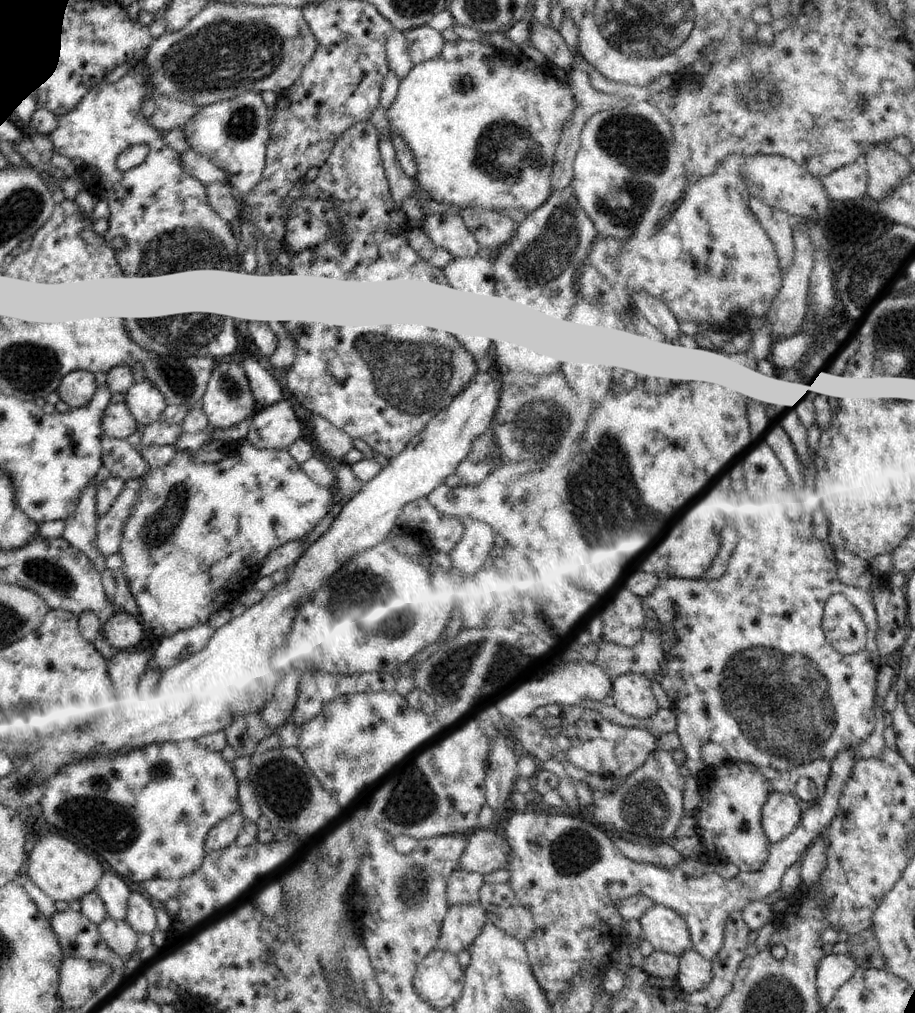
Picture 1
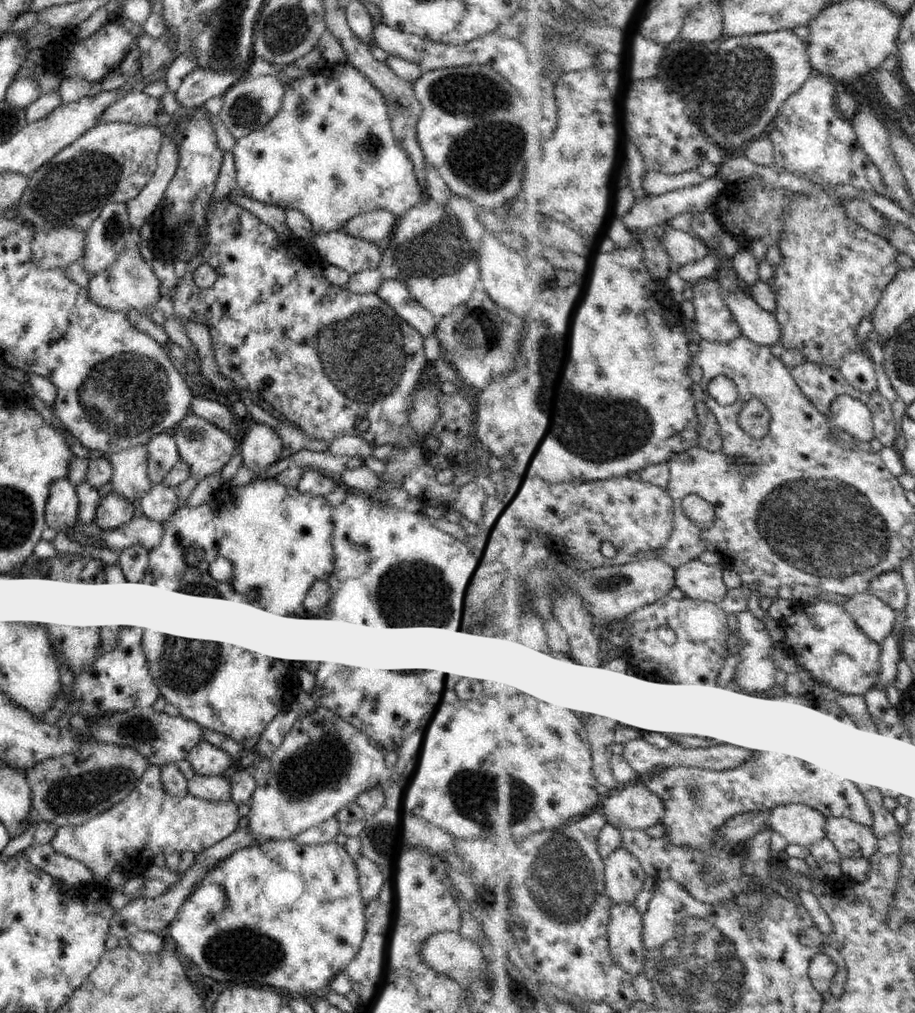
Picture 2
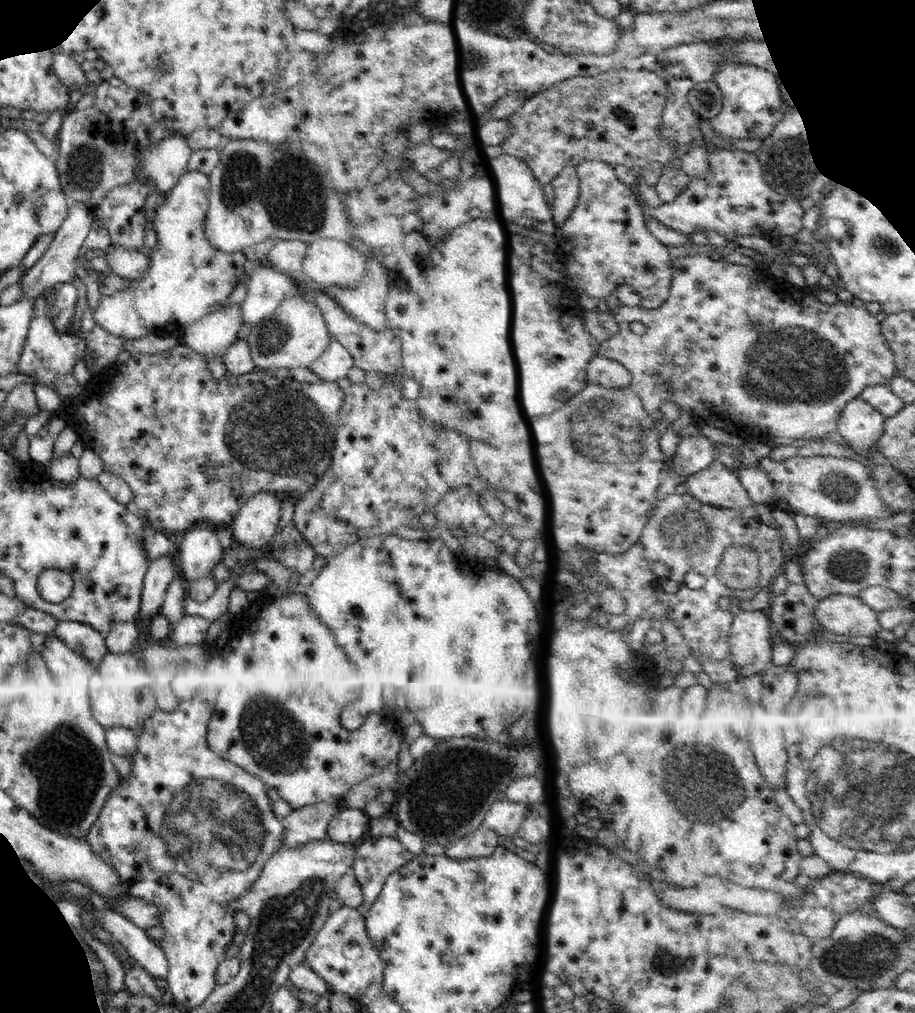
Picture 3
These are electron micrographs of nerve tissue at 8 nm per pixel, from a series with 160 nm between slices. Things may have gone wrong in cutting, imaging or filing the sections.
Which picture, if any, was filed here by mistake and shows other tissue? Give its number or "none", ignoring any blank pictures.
none

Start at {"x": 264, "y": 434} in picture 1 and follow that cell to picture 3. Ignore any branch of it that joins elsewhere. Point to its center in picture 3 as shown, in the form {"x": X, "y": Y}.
{"x": 256, "y": 521}

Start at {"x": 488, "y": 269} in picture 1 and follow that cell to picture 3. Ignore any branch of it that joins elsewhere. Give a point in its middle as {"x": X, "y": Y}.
{"x": 334, "y": 364}

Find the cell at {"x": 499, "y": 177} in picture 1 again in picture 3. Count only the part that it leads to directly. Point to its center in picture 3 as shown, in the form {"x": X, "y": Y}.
{"x": 189, "y": 280}

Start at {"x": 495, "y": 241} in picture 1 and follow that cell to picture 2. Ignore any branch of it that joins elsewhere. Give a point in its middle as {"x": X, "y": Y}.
{"x": 372, "y": 226}

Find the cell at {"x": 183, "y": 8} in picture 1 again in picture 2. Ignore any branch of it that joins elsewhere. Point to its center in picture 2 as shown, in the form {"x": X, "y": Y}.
{"x": 7, "y": 188}

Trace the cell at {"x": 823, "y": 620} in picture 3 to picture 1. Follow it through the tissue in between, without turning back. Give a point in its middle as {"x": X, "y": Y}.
{"x": 668, "y": 933}

